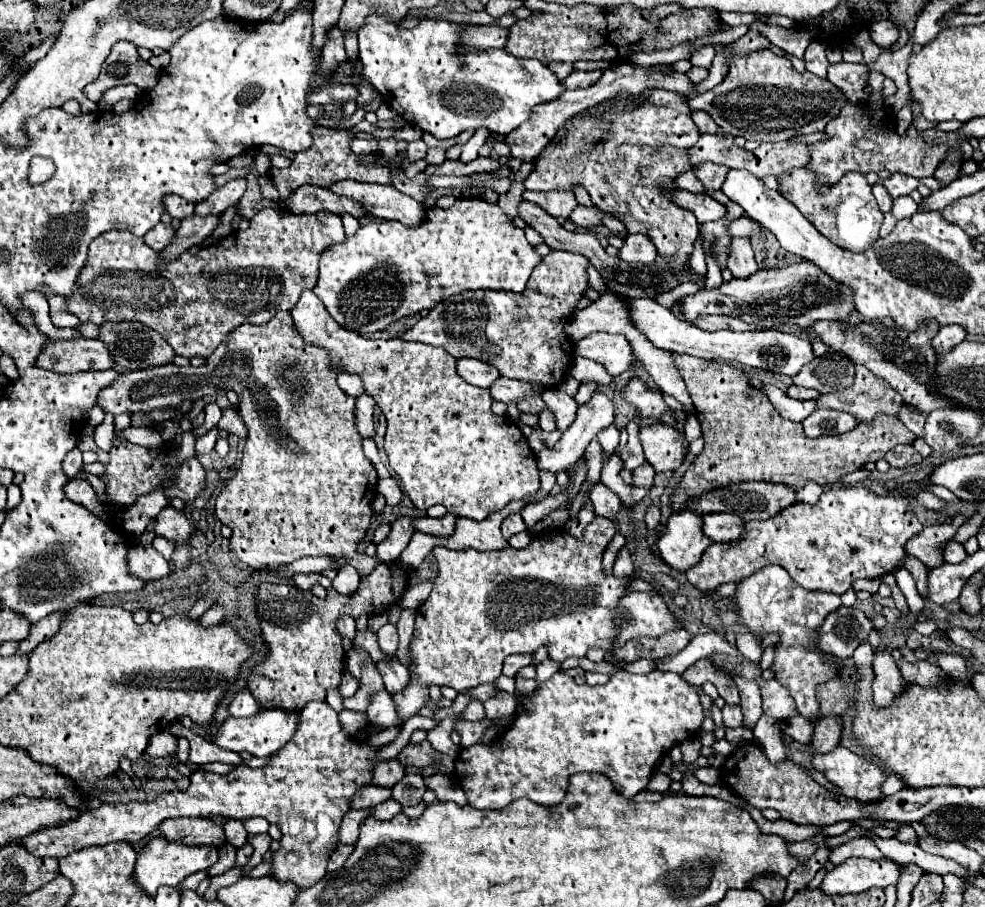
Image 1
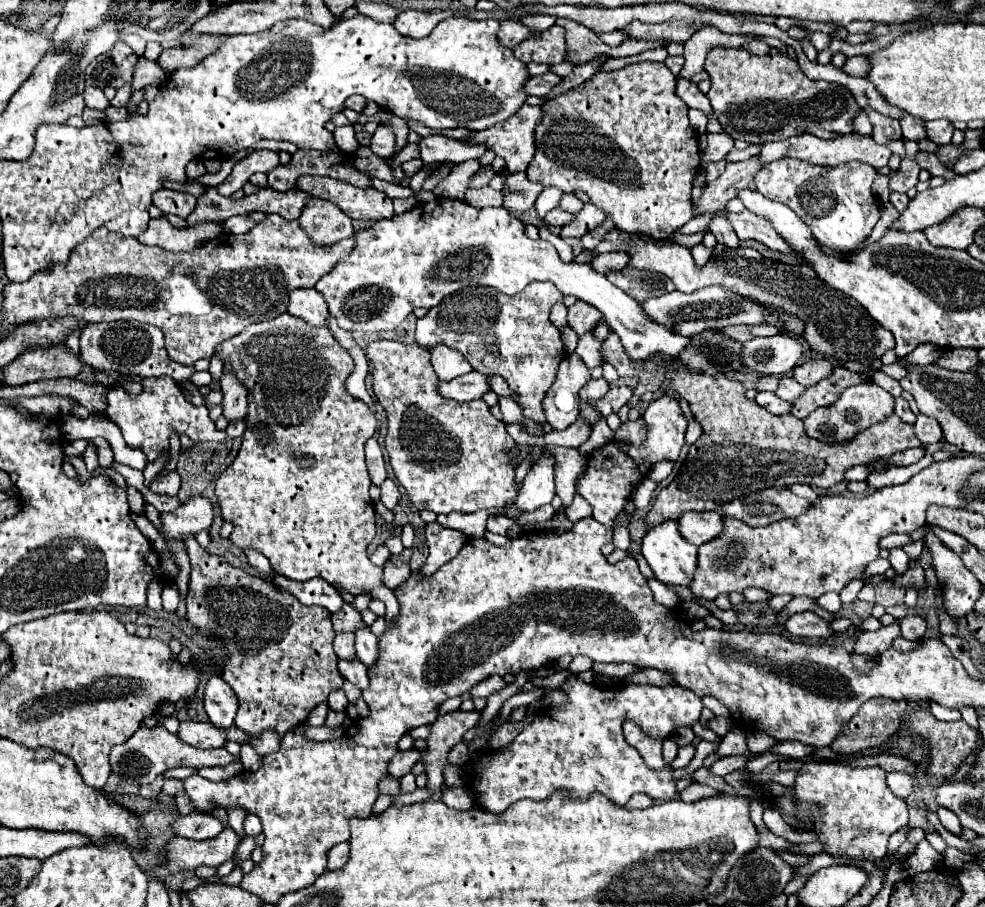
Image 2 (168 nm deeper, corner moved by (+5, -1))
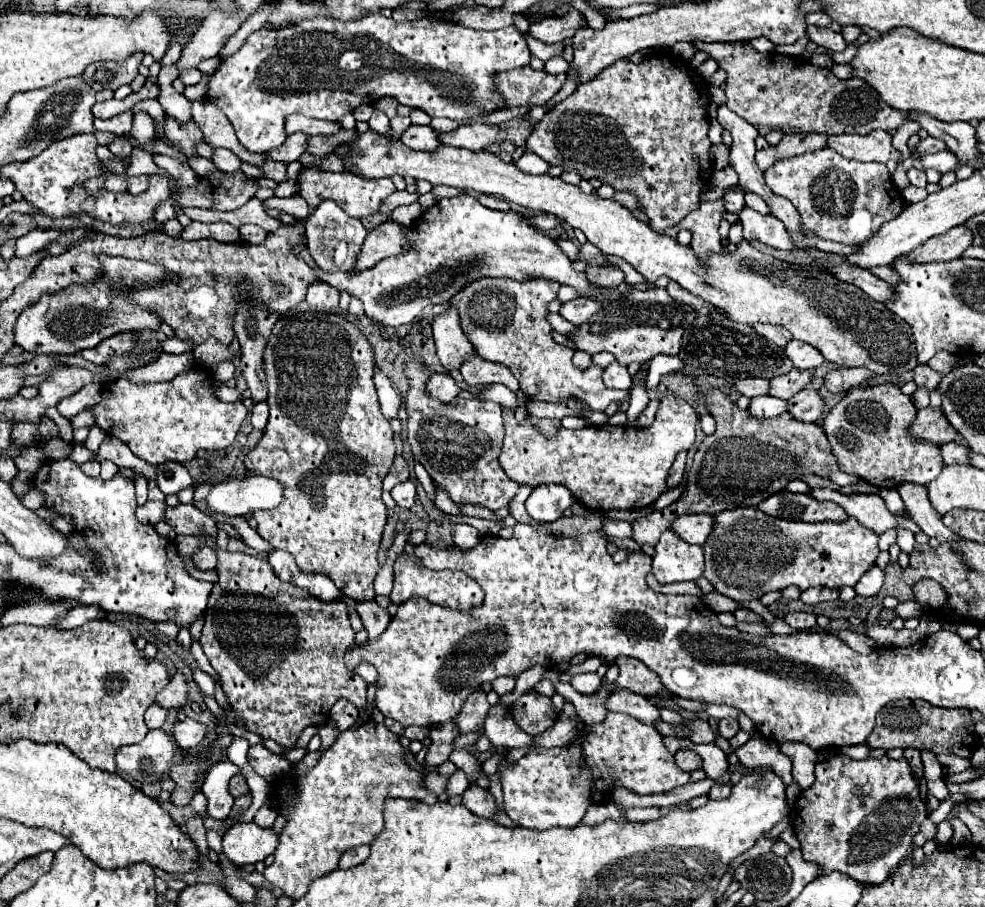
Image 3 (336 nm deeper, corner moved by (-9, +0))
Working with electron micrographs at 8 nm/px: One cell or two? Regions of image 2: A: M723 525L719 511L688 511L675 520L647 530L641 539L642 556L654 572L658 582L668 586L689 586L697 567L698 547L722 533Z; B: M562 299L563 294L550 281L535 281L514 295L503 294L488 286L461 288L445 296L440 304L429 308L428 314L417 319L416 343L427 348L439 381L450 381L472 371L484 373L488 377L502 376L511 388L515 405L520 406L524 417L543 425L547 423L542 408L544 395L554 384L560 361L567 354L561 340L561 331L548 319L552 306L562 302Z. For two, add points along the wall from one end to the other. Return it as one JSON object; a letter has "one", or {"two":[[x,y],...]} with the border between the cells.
{"A":{"two":[[676,521],[679,534],[686,541],[693,543],[697,547]]},"B":{"two":[[427,349],[437,342],[445,343],[453,347],[469,363],[473,370]]}}

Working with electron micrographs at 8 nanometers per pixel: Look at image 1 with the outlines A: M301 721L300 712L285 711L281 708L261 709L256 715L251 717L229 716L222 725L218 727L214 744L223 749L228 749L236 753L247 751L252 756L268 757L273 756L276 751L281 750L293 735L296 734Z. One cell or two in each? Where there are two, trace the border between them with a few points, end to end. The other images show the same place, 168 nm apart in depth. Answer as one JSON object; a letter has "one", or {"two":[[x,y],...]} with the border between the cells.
{"A":"one"}

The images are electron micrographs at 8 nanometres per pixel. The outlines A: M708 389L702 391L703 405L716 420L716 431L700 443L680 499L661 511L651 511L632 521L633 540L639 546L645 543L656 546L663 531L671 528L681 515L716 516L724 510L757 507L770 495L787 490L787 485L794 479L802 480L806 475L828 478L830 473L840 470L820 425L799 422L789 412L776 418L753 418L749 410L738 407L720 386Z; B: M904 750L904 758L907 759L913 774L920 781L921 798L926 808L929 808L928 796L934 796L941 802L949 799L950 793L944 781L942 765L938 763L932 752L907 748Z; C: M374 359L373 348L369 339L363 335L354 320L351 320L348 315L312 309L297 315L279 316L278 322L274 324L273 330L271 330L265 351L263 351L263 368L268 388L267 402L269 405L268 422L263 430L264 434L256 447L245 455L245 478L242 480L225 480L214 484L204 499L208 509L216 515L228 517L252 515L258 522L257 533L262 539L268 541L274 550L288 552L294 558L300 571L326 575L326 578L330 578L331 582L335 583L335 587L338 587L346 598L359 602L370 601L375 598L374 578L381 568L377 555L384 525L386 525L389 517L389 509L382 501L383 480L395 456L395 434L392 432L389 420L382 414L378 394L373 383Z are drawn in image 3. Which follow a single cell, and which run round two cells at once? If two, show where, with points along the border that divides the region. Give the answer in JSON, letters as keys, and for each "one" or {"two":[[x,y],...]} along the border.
{"A":"one","B":{"two":[[921,752],[923,774],[929,794]]},"C":{"two":[[245,478],[268,476],[282,487],[280,502],[274,508],[256,509],[249,514]]}}

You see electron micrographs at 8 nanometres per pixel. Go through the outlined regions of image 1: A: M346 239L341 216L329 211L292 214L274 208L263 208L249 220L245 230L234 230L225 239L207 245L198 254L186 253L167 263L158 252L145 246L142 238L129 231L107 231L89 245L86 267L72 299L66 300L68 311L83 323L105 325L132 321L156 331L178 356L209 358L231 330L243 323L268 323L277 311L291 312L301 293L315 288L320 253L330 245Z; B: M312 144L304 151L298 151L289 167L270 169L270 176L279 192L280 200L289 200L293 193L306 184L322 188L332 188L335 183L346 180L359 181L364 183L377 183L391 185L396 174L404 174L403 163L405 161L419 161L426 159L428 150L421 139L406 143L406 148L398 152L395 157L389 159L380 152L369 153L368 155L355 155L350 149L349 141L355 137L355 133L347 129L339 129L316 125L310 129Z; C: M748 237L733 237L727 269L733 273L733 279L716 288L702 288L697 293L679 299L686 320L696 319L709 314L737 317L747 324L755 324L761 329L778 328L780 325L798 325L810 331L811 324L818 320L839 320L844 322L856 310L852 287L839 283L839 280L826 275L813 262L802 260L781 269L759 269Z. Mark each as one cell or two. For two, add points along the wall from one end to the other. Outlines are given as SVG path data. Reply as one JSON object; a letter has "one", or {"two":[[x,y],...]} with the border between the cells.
{"A":"one","B":"one","C":{"two":[[759,270],[748,278],[733,278]]}}

